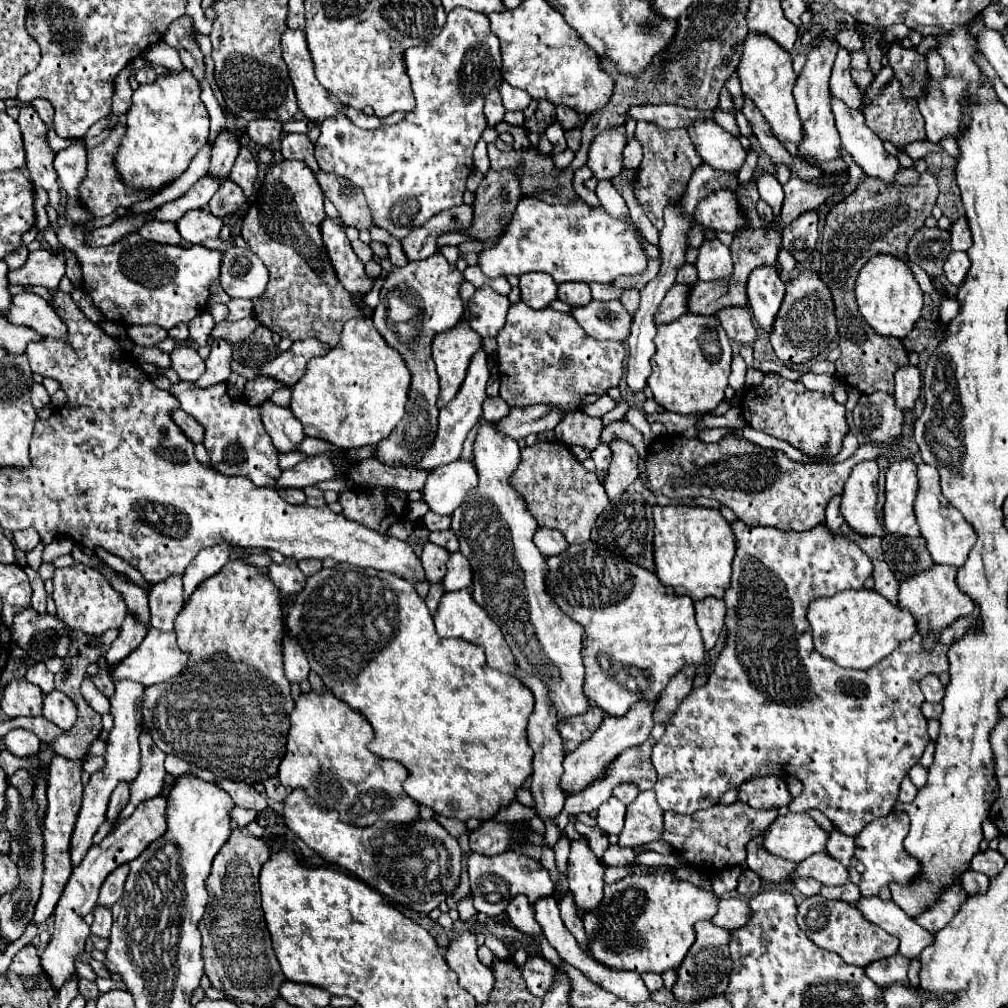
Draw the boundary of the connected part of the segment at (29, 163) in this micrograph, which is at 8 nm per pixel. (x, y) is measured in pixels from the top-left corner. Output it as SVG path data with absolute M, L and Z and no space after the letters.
M22 107L18 115L18 125L22 131L24 151L26 151L26 167L30 171L30 179L34 185L40 185L46 189L50 197L50 205L58 209L60 205L60 187L58 187L58 175L54 171L54 157L46 143L46 125L36 115L32 107Z

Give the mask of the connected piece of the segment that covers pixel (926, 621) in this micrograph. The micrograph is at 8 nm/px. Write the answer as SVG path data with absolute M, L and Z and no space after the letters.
M934 565L932 569L924 571L922 575L916 575L912 579L906 579L900 585L898 593L898 607L908 609L912 617L916 619L916 629L922 637L934 635L940 637L940 633L950 627L958 617L966 617L974 611L974 601L962 593L956 585L956 567L952 565Z

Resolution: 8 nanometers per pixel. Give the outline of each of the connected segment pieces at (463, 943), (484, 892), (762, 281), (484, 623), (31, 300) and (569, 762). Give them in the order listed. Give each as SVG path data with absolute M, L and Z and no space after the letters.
M462 933L448 945L446 961L458 975L460 987L474 995L478 1003L488 1003L494 987L494 975L490 967L480 963L476 955L476 937L472 933Z
M506 851L494 857L486 857L480 853L472 853L468 857L468 873L470 873L470 885L474 895L474 907L478 913L496 917L498 915L498 889L508 889L510 897L526 895L528 901L534 905L540 897L550 897L554 891L554 883L550 881L548 871L540 865L540 861L534 861L518 851Z
M764 265L752 271L748 277L748 299L758 323L770 331L784 299L784 283L776 267Z
M460 589L460 591L446 591L438 603L438 609L434 613L434 625L436 625L436 633L440 637L458 637L464 639L468 643L474 643L478 647L484 649L488 665L502 671L502 673L514 673L516 669L516 661L514 655L510 653L510 647L504 643L502 639L502 631L500 627L488 617L488 613L472 599L470 589Z
M18 293L12 297L12 311L4 315L10 323L30 327L40 335L48 335L54 339L66 337L66 327L56 311L38 295L32 293Z
M634 703L628 709L628 713L622 717L606 717L602 727L588 741L584 741L576 751L568 753L564 759L564 775L562 775L564 793L570 795L582 791L590 783L594 783L604 773L604 769L612 763L612 759L618 757L624 749L644 743L654 727L654 719L652 719L654 705L656 703Z

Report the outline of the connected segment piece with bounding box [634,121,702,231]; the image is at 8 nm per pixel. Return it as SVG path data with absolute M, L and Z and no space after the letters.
M638 121L636 137L640 139L640 143L644 147L644 159L638 169L638 179L636 179L634 191L636 191L638 201L644 207L644 213L648 215L652 225L660 231L664 227L664 219L662 219L664 207L670 201L676 201L684 193L692 171L702 165L702 159L696 153L696 149L692 147L688 131L684 131L684 129L670 129L668 131L668 129L656 127L648 121Z

